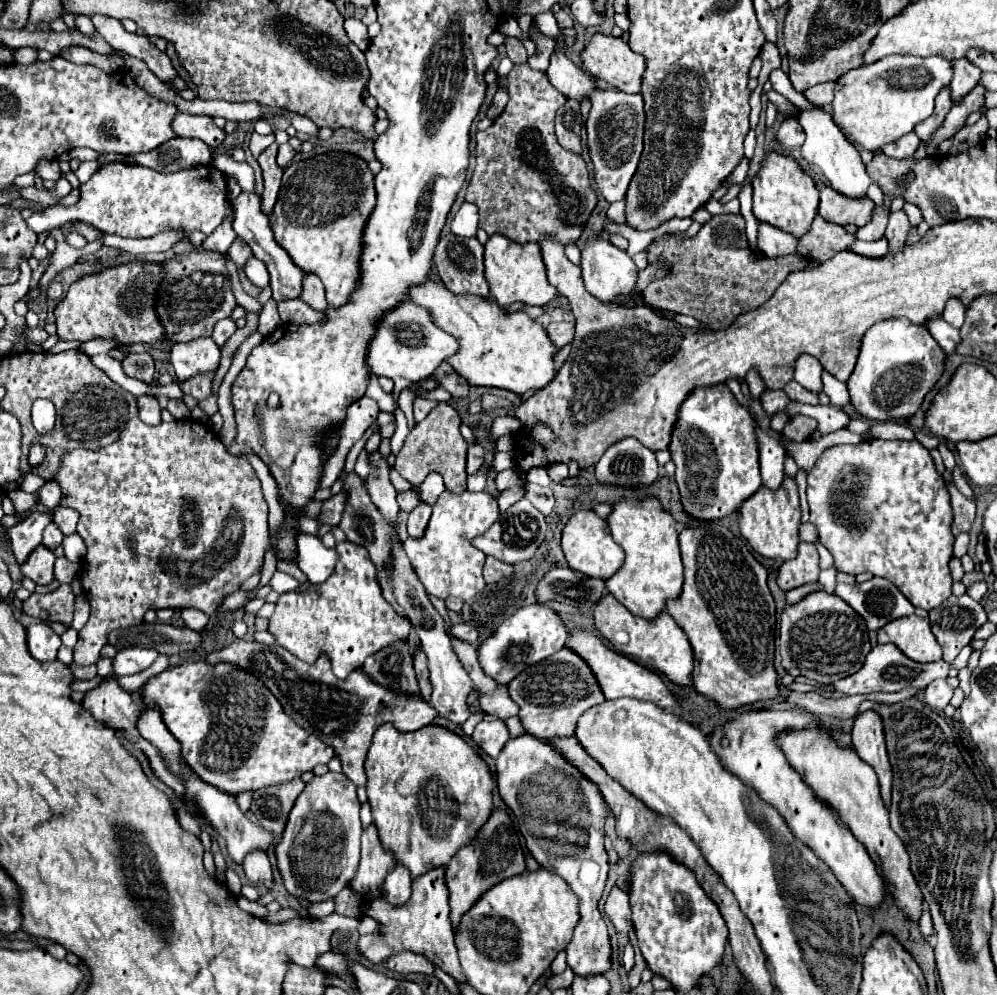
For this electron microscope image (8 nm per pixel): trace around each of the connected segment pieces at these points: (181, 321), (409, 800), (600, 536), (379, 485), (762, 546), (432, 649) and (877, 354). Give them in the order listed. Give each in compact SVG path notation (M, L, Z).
M206 250L182 252L170 262L160 262L160 266L164 268L164 284L158 290L156 314L160 314L160 322L164 322L164 342L180 344L210 336L214 324L228 318L236 308L222 254Z
M390 724L380 726L374 732L364 770L368 778L368 804L372 808L378 838L382 846L394 854L396 862L410 870L412 880L436 866L446 866L460 846L476 838L476 830L488 822L488 814L494 810L494 782L488 766L470 744L442 726L424 726L416 732L398 732Z
M580 510L572 514L568 520L564 532L562 532L562 552L566 556L566 562L572 570L582 572L590 578L608 580L612 574L616 574L624 562L622 548L612 540L608 524L596 516L592 510Z
M378 452L370 456L370 476L366 480L368 494L372 502L378 506L378 510L396 524L396 518L400 514L400 506L396 502L396 490L390 484L390 468L386 464L386 458L382 458Z
M784 478L780 490L772 492L760 486L754 496L750 496L740 508L740 534L750 542L750 546L764 558L770 560L792 560L796 558L798 528L800 528L800 502L796 480Z
M396 544L396 546L392 546L392 554L394 554L394 564L396 566L392 570L388 570L388 572L390 572L392 584L394 584L394 596L396 596L398 604L406 610L410 622L414 624L414 630L418 632L418 636L422 640L422 648L424 648L424 652L426 652L426 656L430 660L430 680L432 680L432 686L434 686L434 692L432 692L432 700L430 702L438 710L440 716L448 718L450 722L464 724L468 720L468 716L470 716L470 708L466 704L466 698L474 690L472 680L468 678L466 670L460 666L458 656L452 650L450 636L446 634L444 622L442 622L440 614L434 610L434 606L430 604L430 600L426 596L426 590L420 584L416 572L412 570L406 552L402 550L402 546Z
M886 320L872 326L864 338L856 368L848 380L852 406L870 420L902 420L914 416L924 396L944 374L946 354L926 326L908 320Z

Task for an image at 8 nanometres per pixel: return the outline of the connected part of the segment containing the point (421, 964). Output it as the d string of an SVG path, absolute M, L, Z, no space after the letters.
M402 952L402 954L396 954L396 956L388 958L386 968L388 968L388 970L396 970L396 972L404 972L404 974L408 974L408 972L418 972L418 974L436 976L432 962L428 962L428 960L426 960L424 956L420 956L420 954L412 954L412 952Z

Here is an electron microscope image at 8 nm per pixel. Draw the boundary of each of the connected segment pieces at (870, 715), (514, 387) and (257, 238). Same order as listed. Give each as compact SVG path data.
M868 710L868 712L858 714L858 718L854 720L854 728L852 728L852 748L878 774L882 800L888 806L890 804L890 786L892 786L892 768L890 768L888 754L886 754L882 720L878 718L876 712Z
M428 278L422 286L414 286L410 290L410 300L428 308L434 322L458 340L460 352L448 358L448 364L472 386L504 388L514 394L524 394L544 388L554 380L554 356L560 348L552 344L546 328L528 318L528 314L506 314L494 300L484 300L480 296L454 296L434 278Z
M242 192L240 198L236 198L232 202L232 208L234 208L234 230L238 234L240 240L244 240L250 248L252 248L252 254L262 260L270 272L270 284L274 286L274 280L278 280L282 286L286 288L294 288L298 294L302 290L302 270L298 266L294 266L294 262L290 260L290 256L282 250L282 246L278 246L278 242L274 240L274 234L270 230L270 224L268 224L268 218L262 214L260 210L260 196L256 192Z

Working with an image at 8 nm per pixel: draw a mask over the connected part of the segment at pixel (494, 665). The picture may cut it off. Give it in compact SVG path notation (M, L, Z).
M544 604L522 606L520 610L516 610L516 614L506 618L504 624L500 624L490 638L486 638L478 646L480 666L484 668L486 674L490 674L490 678L496 678L496 682L508 684L520 672L524 672L528 666L536 664L536 662L552 656L560 648L564 648L566 638L568 638L566 626L558 618L556 612L552 612Z

